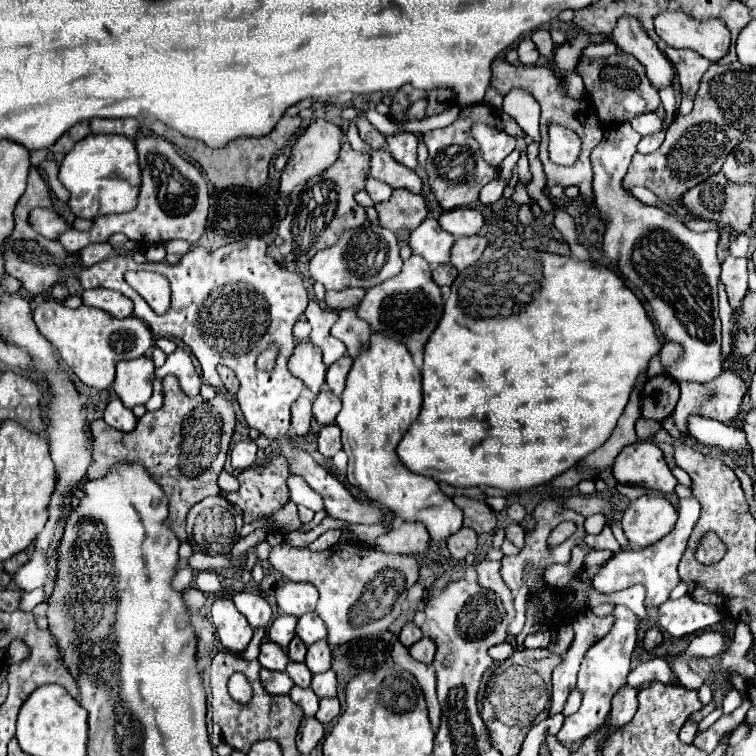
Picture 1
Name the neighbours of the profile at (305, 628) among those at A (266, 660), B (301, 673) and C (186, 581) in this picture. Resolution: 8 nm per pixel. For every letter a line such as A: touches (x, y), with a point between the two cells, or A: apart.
A: apart
B: apart
C: apart

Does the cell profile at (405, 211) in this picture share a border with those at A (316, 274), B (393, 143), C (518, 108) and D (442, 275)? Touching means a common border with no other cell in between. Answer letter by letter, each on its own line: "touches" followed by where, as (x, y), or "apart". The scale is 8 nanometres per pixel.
A: touches (384, 227)
B: apart
C: apart
D: apart

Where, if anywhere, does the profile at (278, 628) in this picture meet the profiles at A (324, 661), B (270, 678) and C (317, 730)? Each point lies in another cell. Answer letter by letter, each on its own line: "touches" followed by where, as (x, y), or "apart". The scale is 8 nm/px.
A: apart
B: apart
C: apart

